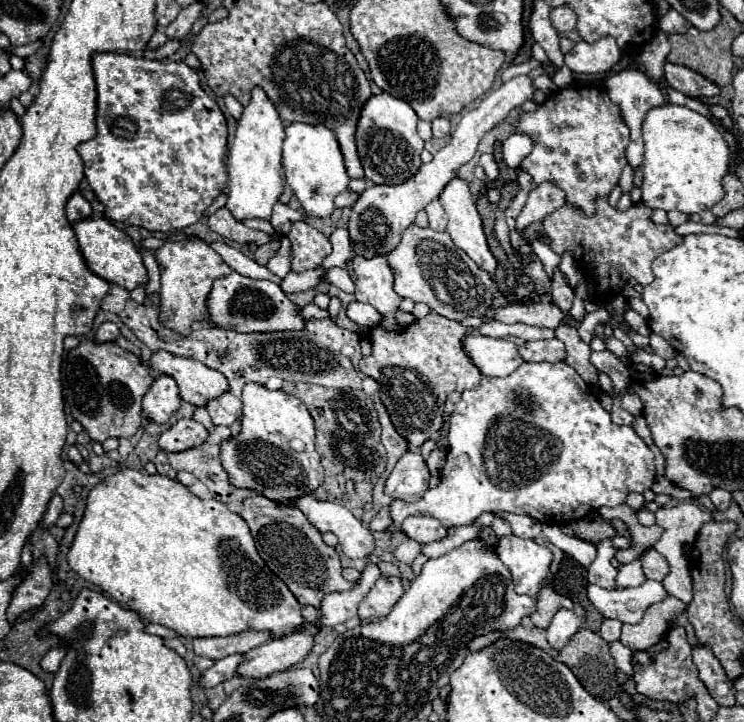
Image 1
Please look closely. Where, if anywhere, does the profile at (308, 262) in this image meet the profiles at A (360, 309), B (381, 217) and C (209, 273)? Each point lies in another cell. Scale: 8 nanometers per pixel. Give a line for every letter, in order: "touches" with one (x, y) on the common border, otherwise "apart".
A: apart
B: apart
C: apart

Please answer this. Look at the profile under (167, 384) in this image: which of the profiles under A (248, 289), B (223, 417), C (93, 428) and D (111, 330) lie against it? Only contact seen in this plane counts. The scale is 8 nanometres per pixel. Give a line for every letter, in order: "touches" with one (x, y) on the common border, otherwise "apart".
A: apart
B: apart
C: touches (144, 396)
D: apart

